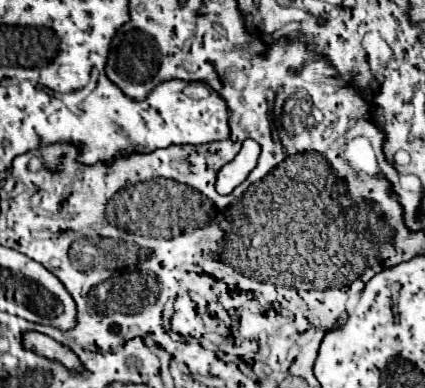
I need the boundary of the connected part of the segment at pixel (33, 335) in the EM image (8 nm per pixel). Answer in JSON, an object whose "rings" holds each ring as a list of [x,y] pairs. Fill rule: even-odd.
{"rings":[[[37,331],[23,333],[21,343],[25,345],[25,349],[29,349],[29,351],[33,351],[37,355],[43,355],[47,359],[59,361],[71,371],[79,371],[81,369],[81,361],[75,357],[75,353],[71,353],[67,347],[63,347],[61,343],[53,341],[51,337],[47,337],[43,333],[37,333]]]}

